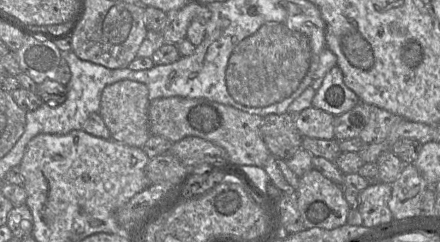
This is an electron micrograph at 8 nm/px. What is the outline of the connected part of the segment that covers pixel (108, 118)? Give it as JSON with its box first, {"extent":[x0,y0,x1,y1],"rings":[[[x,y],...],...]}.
{"extent":[99,79,149,147],"rings":[[[124,79],[107,85],[101,96],[99,114],[112,139],[130,146],[143,147],[149,139],[149,89],[146,84]]]}

